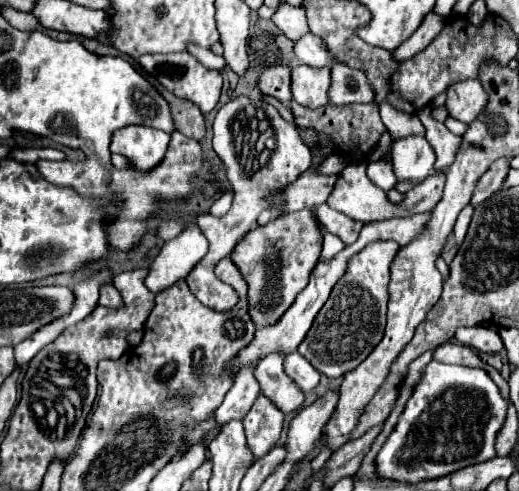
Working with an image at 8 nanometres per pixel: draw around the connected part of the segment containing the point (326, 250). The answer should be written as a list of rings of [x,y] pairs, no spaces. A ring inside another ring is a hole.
[[[325,232],[320,258],[323,258],[324,260],[330,260],[344,247],[345,245],[339,237],[329,232]]]

